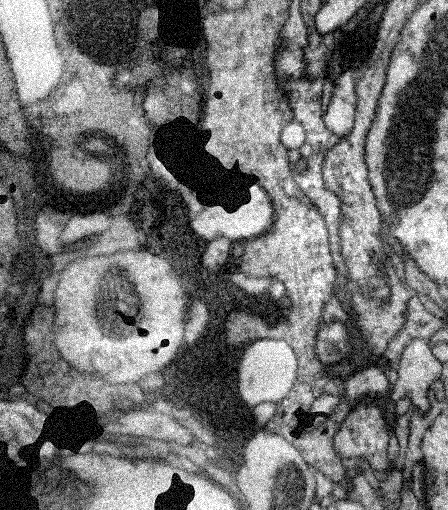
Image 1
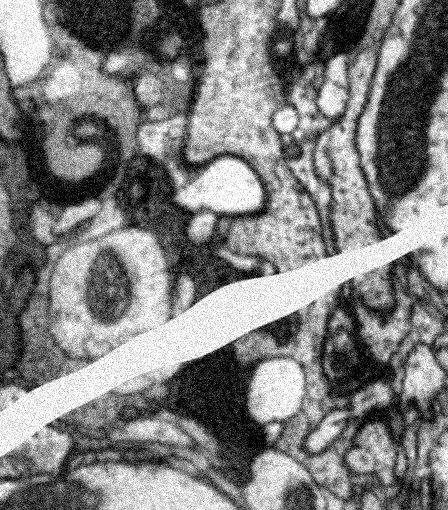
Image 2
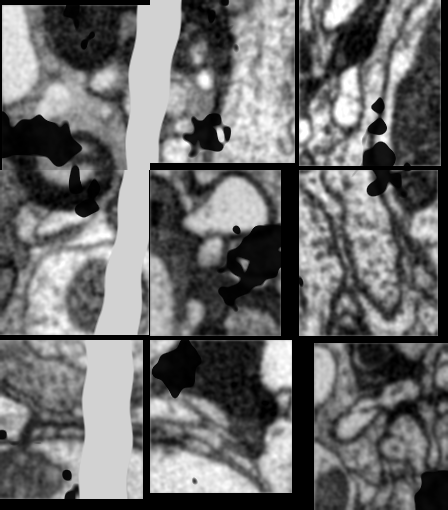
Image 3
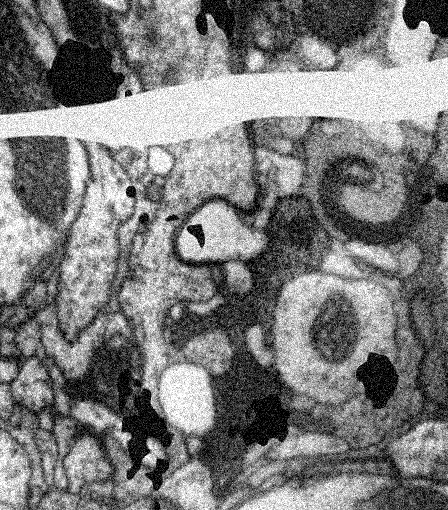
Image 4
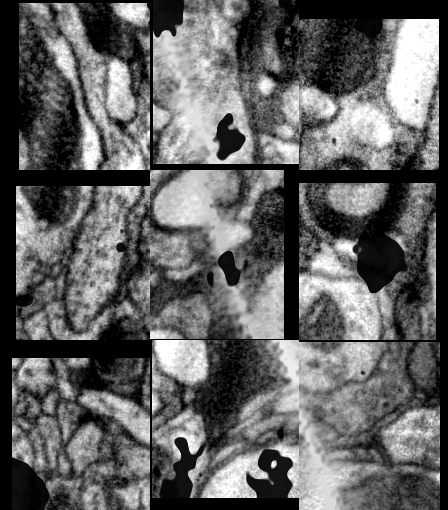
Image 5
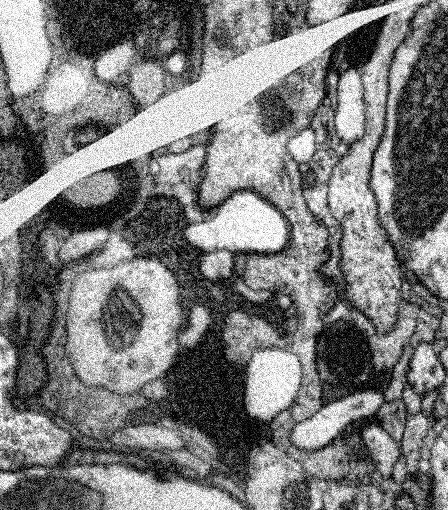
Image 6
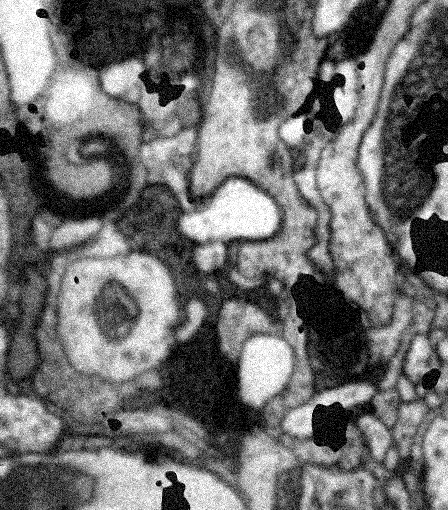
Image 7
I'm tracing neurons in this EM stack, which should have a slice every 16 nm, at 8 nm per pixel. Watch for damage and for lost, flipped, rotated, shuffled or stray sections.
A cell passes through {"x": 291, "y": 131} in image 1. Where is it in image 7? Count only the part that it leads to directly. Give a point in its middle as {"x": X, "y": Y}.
{"x": 292, "y": 132}

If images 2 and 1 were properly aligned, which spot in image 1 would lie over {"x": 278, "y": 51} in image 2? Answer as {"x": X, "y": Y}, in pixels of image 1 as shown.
{"x": 285, "y": 66}

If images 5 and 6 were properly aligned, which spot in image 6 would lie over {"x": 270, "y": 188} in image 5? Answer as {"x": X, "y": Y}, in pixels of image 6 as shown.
{"x": 172, "y": 193}

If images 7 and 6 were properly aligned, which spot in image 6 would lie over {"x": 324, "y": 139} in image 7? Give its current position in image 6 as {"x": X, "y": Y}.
{"x": 334, "y": 156}

